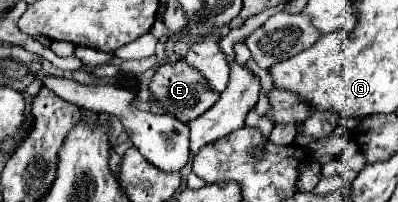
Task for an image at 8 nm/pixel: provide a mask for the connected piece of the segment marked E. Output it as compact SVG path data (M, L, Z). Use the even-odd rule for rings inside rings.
M177 60L177 62L167 62L163 66L157 68L153 80L151 80L151 92L155 96L155 100L165 106L171 114L175 114L181 122L191 122L197 116L201 116L203 112L207 112L215 102L217 102L217 94L213 90L209 90L209 86L205 84L203 76L191 68L185 60Z

